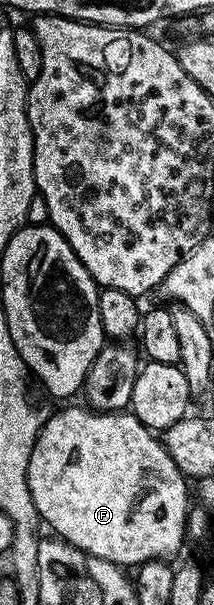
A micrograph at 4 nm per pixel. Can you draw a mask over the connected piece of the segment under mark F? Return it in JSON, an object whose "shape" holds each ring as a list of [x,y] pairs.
{"shape":[[[81,406],[66,407],[63,411],[56,412],[51,419],[47,418],[42,424],[42,431],[38,434],[38,440],[32,451],[28,467],[28,489],[32,493],[32,501],[36,505],[41,522],[45,526],[47,523],[54,530],[51,532],[57,538],[66,540],[81,551],[88,552],[89,555],[95,555],[109,563],[117,563],[123,569],[137,569],[153,559],[169,560],[171,558],[169,555],[176,554],[181,549],[182,542],[187,542],[188,539],[186,522],[190,516],[192,500],[190,500],[190,491],[186,488],[187,476],[182,474],[176,461],[172,461],[161,438],[140,422],[134,414],[121,411],[96,411],[89,406]]]}

